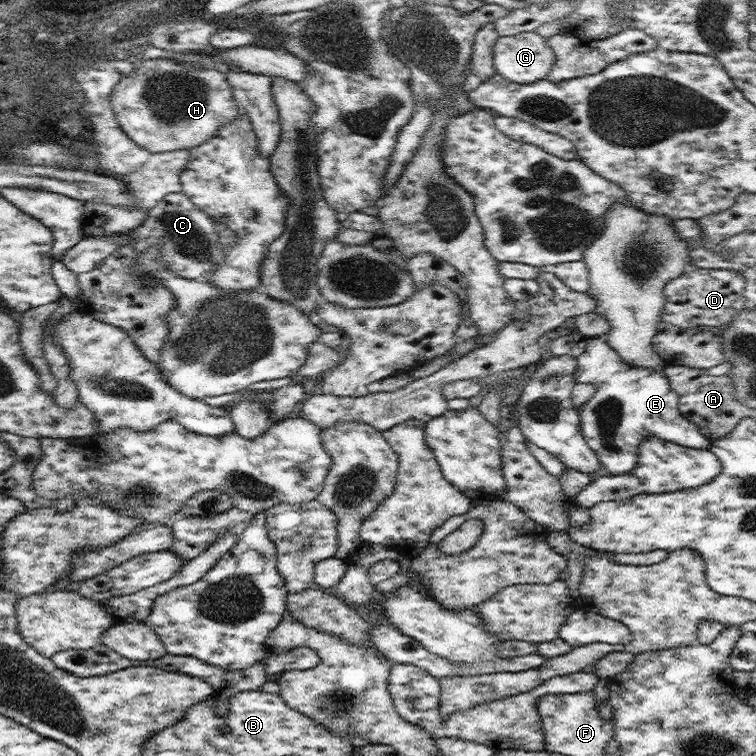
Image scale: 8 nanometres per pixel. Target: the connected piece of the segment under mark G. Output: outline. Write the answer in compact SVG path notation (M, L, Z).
M521 32L516 35L498 37L493 50L493 67L500 74L499 79L529 85L547 78L555 61L554 51L548 46L547 39L534 33Z

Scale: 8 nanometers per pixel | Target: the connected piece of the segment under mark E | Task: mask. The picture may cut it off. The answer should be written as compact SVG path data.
M588 338L586 348L576 357L576 382L594 384L596 392L584 405L580 413L582 434L586 444L594 450L602 465L606 466L611 475L630 472L638 464L640 443L650 437L658 437L664 441L692 449L709 449L711 442L702 431L678 408L679 396L670 386L668 378L662 372L632 368L620 360L620 355L602 338Z

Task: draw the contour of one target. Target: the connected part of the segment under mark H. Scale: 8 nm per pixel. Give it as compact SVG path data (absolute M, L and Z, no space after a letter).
M176 58L144 60L140 68L123 78L114 87L110 104L114 108L122 130L134 139L134 142L153 153L191 149L201 145L241 111L234 100L232 87L223 71L213 68L186 68Z

